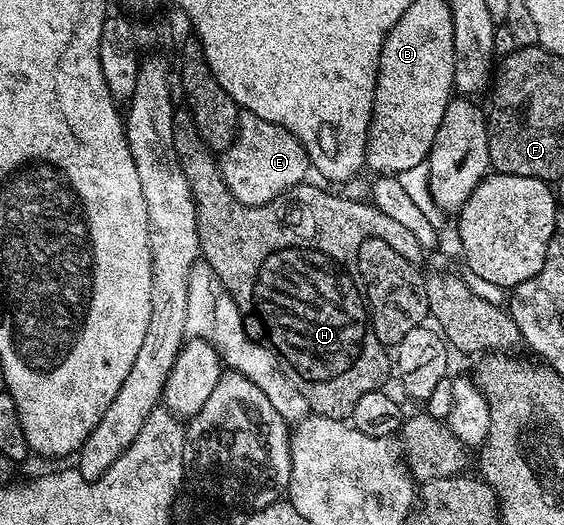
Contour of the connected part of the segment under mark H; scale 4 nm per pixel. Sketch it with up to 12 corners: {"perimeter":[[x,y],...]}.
{"perimeter":[[190,111],[173,145],[199,249],[314,414],[392,370],[361,241],[422,264],[371,201],[298,183],[245,206]]}

